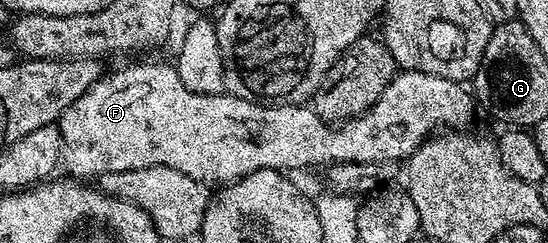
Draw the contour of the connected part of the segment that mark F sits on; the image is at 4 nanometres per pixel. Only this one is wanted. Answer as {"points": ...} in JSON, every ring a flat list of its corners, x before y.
{"points":[[140,63,137,67,124,67,112,76,101,77,58,120,64,137,63,162,76,177,99,177,105,171,133,171,147,167,169,167,194,177,205,185,235,183,262,169,293,173,299,167,312,167,315,163,376,163,380,159,407,160,433,133,441,129,464,129,472,119,476,107,472,104,469,88,442,77,421,71,401,70,392,78,382,97,364,115,333,126,318,118,308,105,273,107,266,103,251,103,237,95,203,95,182,85,175,66,164,63]]}

